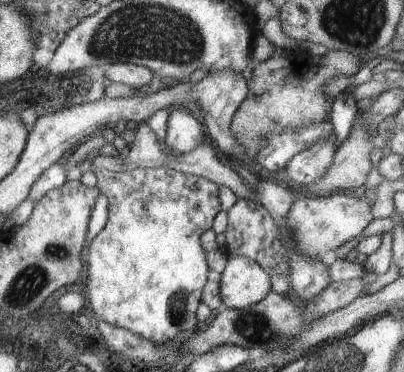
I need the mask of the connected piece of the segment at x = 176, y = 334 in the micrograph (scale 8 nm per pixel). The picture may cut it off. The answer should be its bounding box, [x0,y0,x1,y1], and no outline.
[84,166,221,344]

